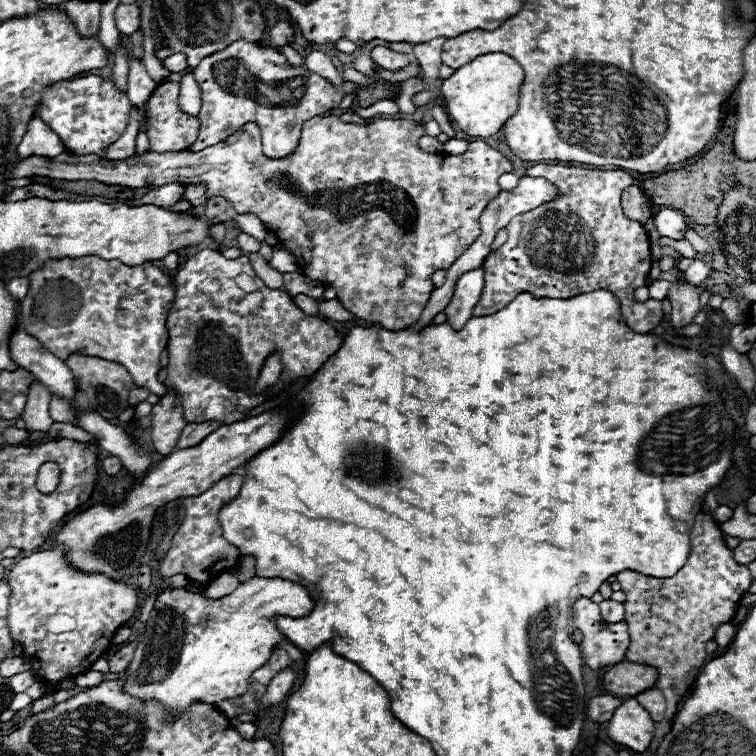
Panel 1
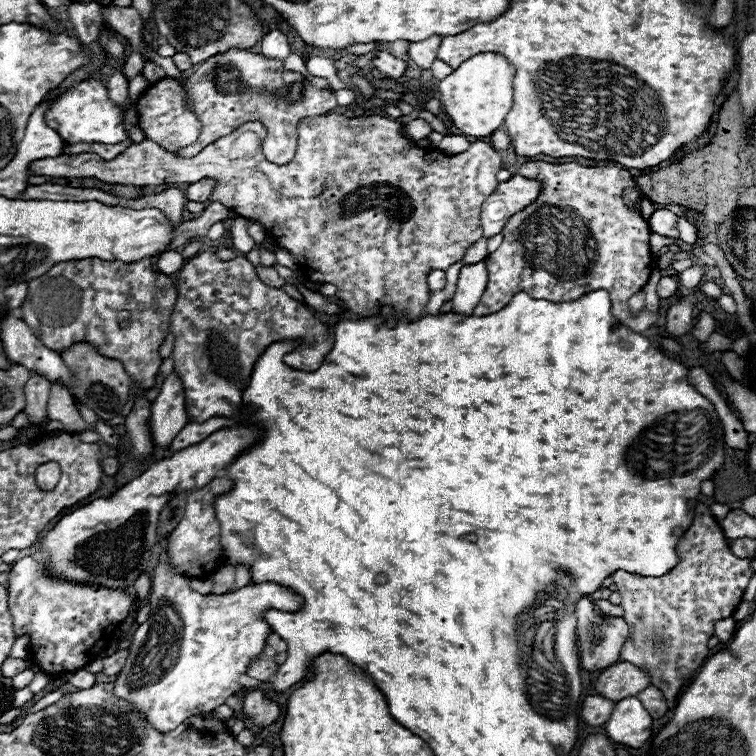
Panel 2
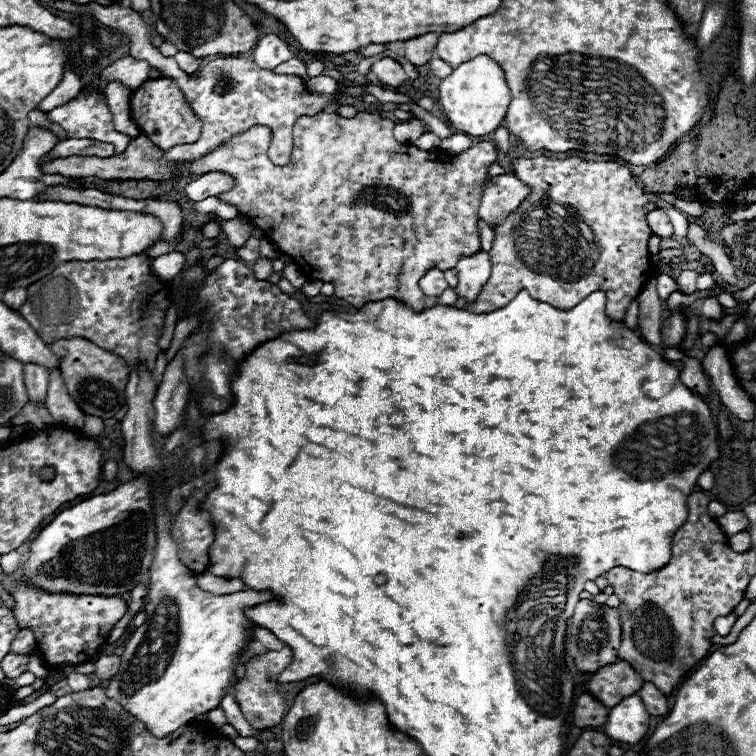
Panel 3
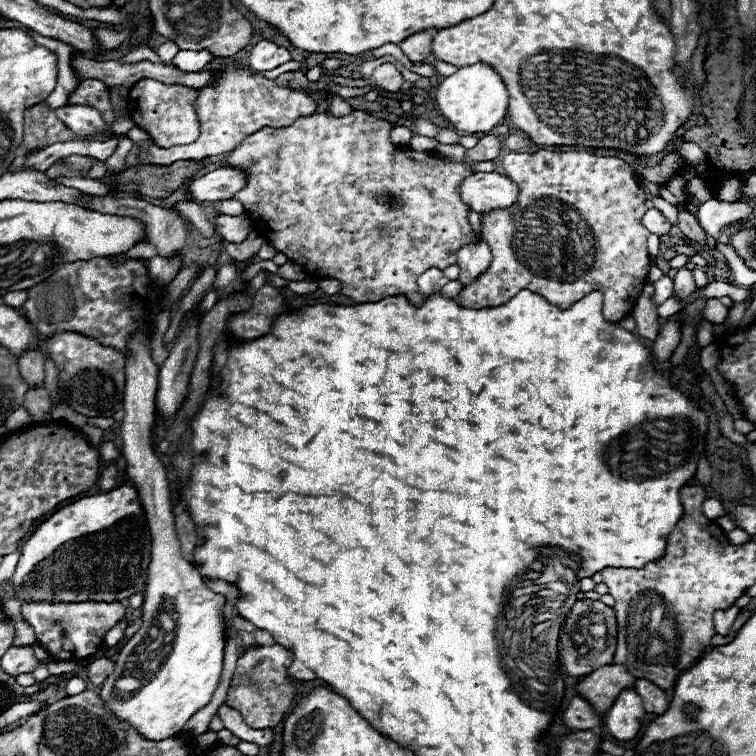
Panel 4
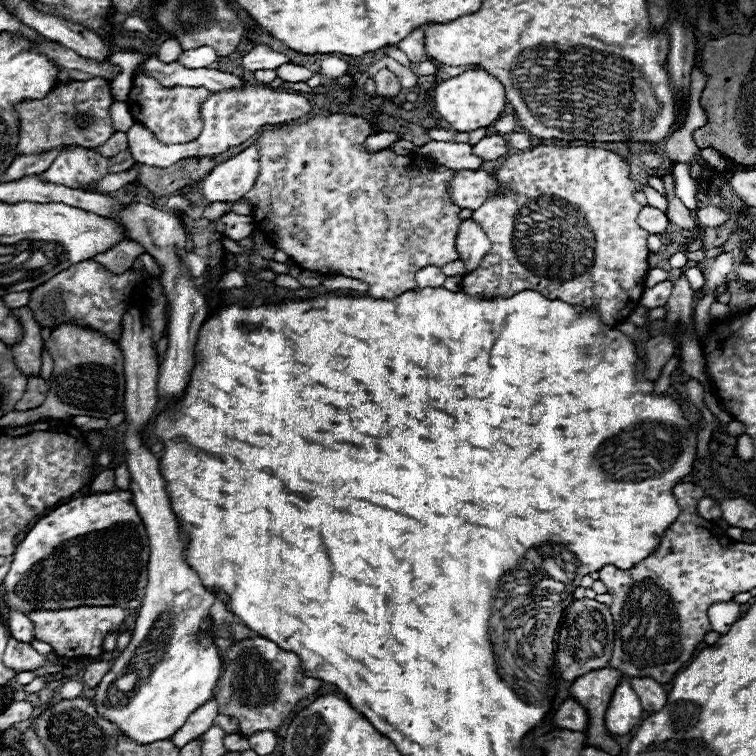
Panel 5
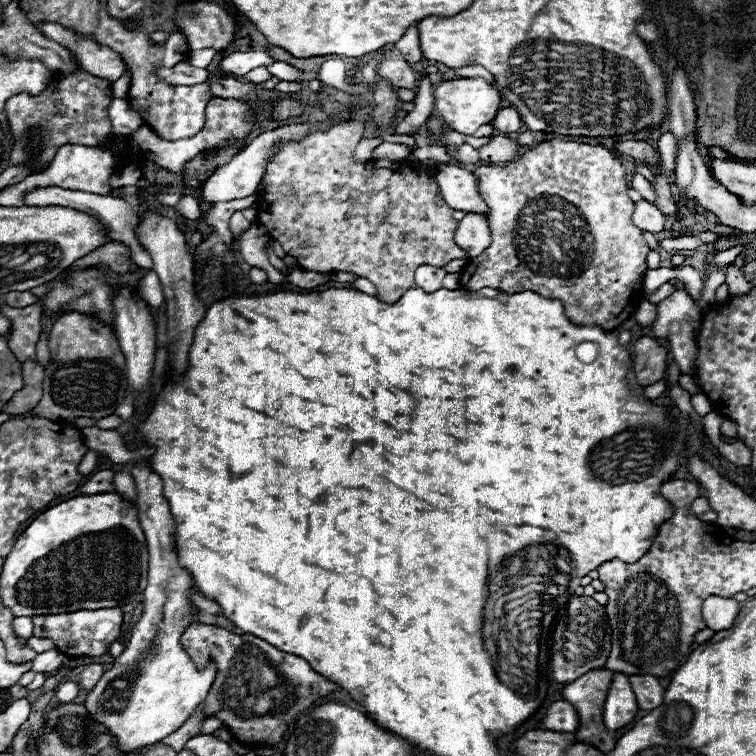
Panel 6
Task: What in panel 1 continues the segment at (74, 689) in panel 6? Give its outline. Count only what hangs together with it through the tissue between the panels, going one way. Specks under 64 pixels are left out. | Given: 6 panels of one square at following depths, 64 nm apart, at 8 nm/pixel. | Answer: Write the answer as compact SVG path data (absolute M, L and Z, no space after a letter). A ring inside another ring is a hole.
M84 672L84 674L78 674L74 678L74 684L76 686L82 686L82 688L92 688L92 686L98 686L102 682L102 672Z

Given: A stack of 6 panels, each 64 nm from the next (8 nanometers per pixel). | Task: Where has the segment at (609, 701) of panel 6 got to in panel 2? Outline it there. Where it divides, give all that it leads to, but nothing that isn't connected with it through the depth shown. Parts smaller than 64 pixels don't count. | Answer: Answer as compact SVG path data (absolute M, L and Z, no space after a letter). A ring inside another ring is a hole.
M636 696L620 700L604 726L610 740L632 748L644 746L652 736L652 716Z

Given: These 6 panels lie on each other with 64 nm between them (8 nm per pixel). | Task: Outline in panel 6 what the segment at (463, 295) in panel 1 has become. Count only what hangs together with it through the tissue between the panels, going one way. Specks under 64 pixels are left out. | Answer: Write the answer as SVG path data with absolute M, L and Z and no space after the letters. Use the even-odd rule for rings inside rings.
M468 212L462 220L458 220L456 244L468 252L468 258L474 258L480 254L480 250L490 246L490 226L484 214Z

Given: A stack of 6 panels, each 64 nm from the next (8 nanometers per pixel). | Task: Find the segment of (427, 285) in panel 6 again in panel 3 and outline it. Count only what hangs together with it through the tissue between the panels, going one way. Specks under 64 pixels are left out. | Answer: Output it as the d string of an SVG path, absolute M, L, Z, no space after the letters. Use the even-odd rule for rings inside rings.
M438 268L428 270L422 278L420 278L420 288L426 296L440 296L442 290L448 286L448 282L444 280L444 272Z

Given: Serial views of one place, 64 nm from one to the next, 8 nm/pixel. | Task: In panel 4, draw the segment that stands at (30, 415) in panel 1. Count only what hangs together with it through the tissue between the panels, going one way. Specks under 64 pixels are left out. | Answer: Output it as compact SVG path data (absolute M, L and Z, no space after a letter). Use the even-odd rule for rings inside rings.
M30 348L22 356L18 356L18 368L28 386L44 384L44 352L40 348Z

